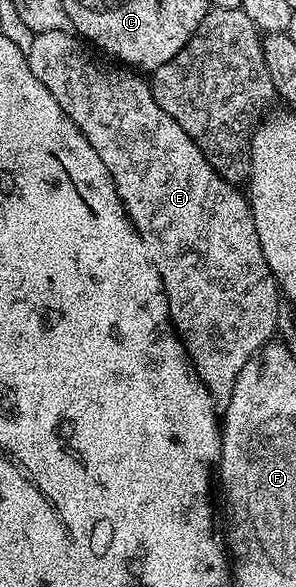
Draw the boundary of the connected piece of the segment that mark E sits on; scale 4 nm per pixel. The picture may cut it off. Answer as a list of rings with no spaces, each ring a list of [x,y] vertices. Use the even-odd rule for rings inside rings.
[[[68,29],[33,34],[31,40],[33,43],[27,46],[31,72],[35,72],[35,76],[43,84],[43,88],[47,88],[47,92],[51,92],[51,96],[55,96],[59,108],[63,108],[63,112],[77,125],[79,132],[83,132],[83,136],[87,136],[87,144],[91,144],[91,148],[95,148],[95,152],[99,152],[99,160],[103,160],[103,164],[107,166],[107,172],[113,177],[117,194],[125,205],[125,211],[129,213],[129,219],[133,221],[138,236],[143,240],[143,248],[147,252],[151,264],[159,272],[165,295],[169,301],[169,320],[173,323],[177,337],[184,344],[185,351],[189,354],[189,360],[197,370],[197,375],[201,377],[201,382],[209,389],[214,399],[228,399],[229,394],[235,388],[235,380],[243,372],[243,368],[250,365],[269,345],[271,339],[276,335],[273,333],[277,330],[279,287],[277,281],[269,273],[267,260],[263,256],[263,248],[259,248],[259,232],[255,232],[255,216],[249,207],[248,197],[242,191],[240,194],[237,191],[240,189],[234,183],[219,176],[219,172],[215,172],[215,168],[209,163],[207,156],[203,156],[199,144],[195,144],[195,140],[191,140],[191,136],[187,136],[187,132],[183,132],[183,128],[179,128],[179,124],[175,124],[175,120],[171,116],[167,116],[167,112],[163,112],[163,108],[159,108],[153,95],[152,85],[146,79],[144,82],[141,79],[144,77],[140,73],[98,56],[76,33],[70,32]]]

